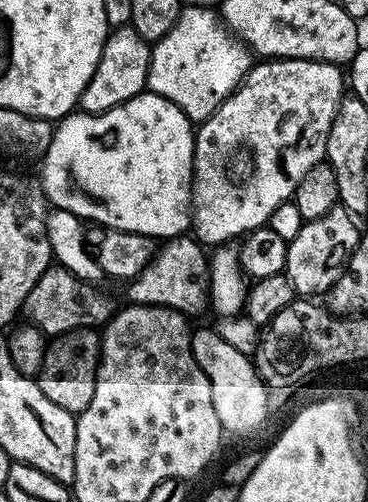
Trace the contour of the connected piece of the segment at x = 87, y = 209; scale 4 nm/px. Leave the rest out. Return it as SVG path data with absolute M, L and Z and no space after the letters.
M148 89L140 95L131 97L111 109L107 109L98 115L86 115L84 113L70 113L56 124L53 140L47 149L43 166L39 172L41 188L45 191L45 197L56 210L70 211L79 216L82 221L92 221L94 224L110 227L111 229L123 229L131 233L143 233L154 241L174 239L177 235L184 235L190 230L193 218L193 144L195 142L195 127L185 114L174 103L159 97Z

